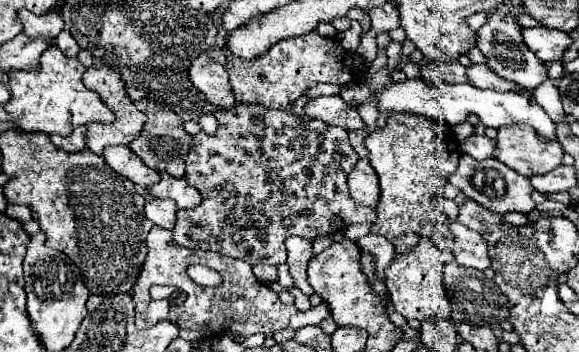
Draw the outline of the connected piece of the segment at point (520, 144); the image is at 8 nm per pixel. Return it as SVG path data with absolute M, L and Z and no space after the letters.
M509 125L499 129L495 157L523 177L543 175L563 161L559 141L543 141L531 125Z

